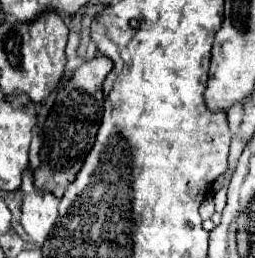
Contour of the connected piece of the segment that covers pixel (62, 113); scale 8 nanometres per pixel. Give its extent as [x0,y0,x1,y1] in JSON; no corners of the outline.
[34,56,114,198]

